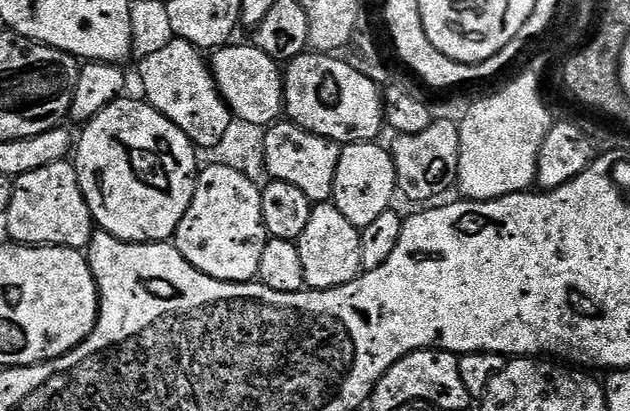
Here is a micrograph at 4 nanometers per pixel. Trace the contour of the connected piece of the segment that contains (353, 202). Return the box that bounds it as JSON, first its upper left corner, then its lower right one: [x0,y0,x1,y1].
[331,141,398,229]

